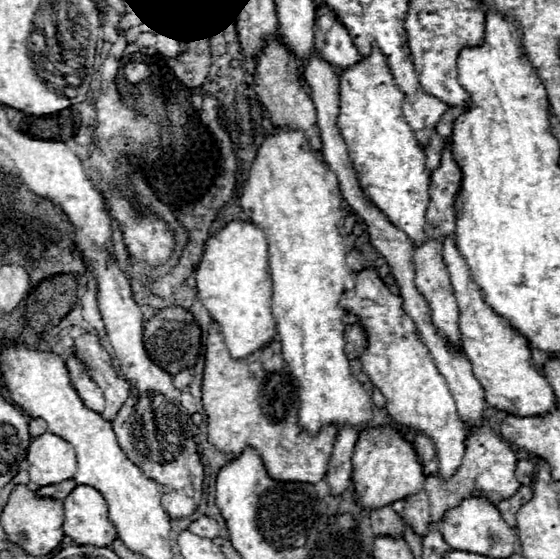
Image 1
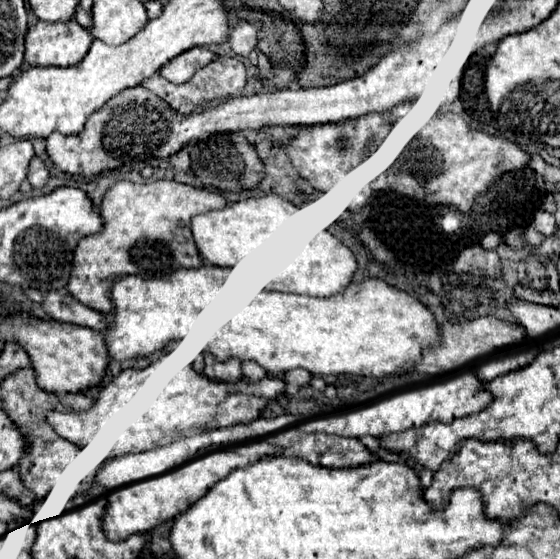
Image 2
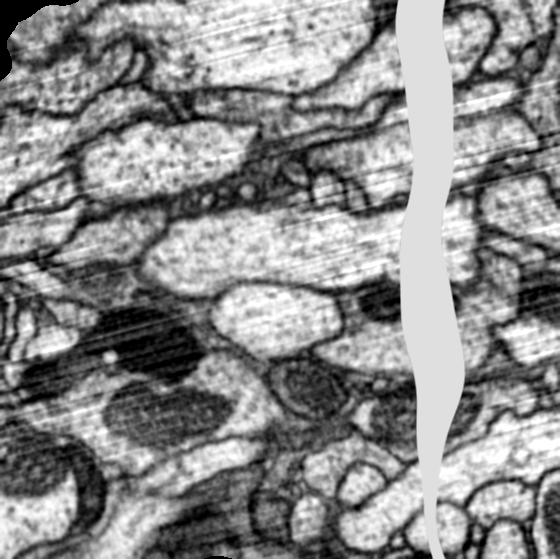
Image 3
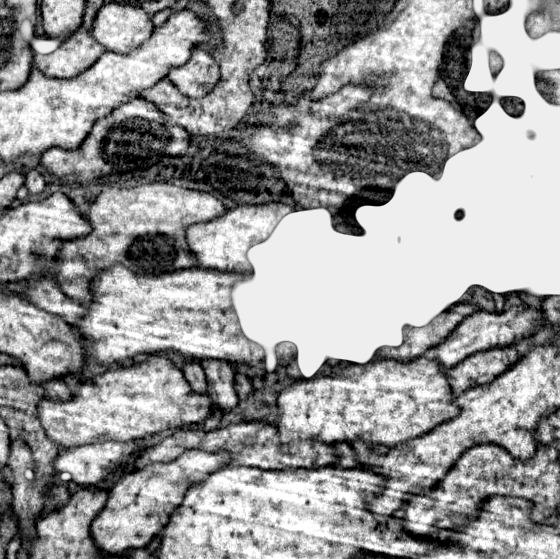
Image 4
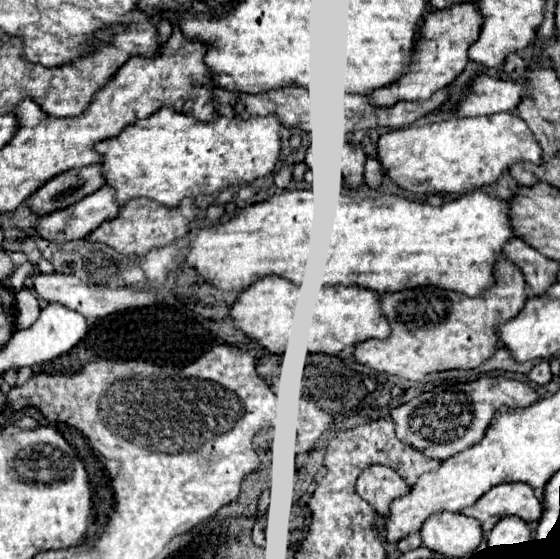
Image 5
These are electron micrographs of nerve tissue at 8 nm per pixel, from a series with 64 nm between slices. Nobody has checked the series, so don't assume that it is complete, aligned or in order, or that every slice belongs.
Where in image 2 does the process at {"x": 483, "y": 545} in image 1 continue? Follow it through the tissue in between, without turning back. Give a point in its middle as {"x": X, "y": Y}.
{"x": 1, "y": 444}

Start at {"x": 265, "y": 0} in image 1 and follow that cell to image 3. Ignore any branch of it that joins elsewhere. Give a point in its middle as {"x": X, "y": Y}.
{"x": 29, "y": 272}

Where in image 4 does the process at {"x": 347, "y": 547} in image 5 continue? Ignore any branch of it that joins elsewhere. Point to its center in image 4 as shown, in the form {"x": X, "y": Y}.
{"x": 244, "y": 46}

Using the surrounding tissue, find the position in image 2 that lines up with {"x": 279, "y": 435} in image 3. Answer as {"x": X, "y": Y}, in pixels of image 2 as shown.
{"x": 264, "y": 119}

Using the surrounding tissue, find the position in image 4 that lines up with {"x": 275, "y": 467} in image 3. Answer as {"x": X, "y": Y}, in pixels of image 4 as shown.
{"x": 278, "y": 92}

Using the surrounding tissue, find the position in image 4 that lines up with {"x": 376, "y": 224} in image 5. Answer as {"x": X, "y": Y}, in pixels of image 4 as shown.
{"x": 195, "y": 336}

